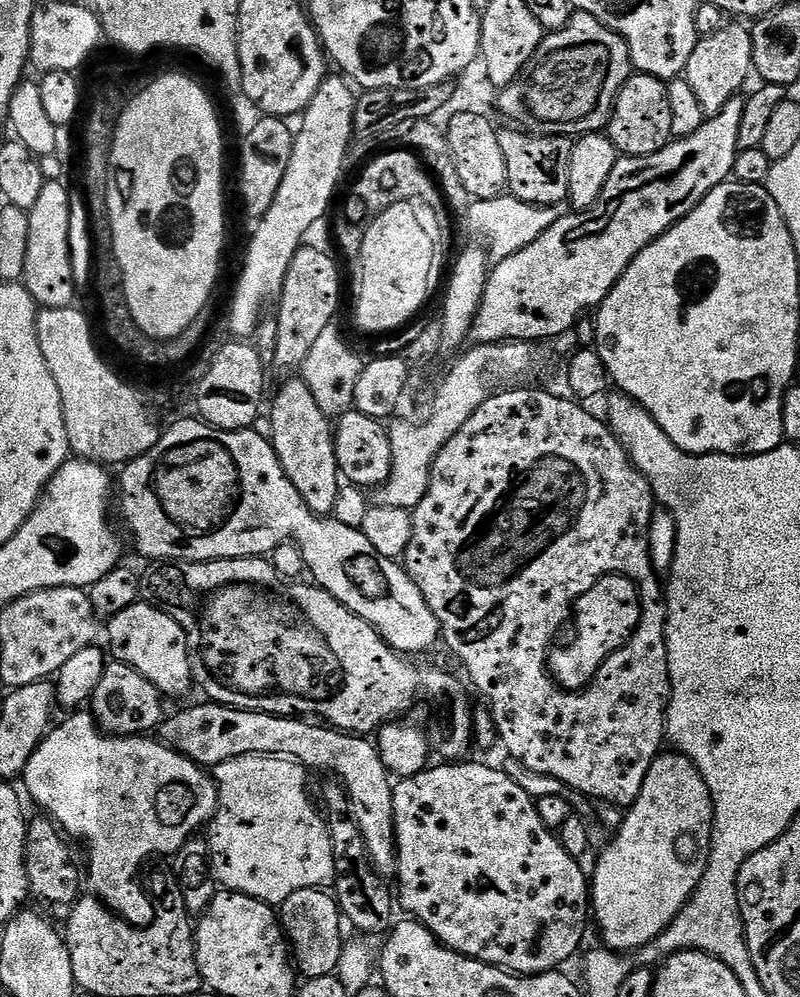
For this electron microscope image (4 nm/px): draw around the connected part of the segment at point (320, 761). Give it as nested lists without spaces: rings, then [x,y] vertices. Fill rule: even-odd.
[[[203,703],[196,704],[193,708],[184,708],[181,712],[174,713],[173,716],[171,713],[158,729],[159,739],[201,766],[215,766],[232,760],[236,756],[278,756],[291,758],[303,764],[308,770],[317,768],[320,772],[333,772],[336,775],[333,777],[348,791],[348,800],[352,803],[352,813],[358,822],[358,830],[362,830],[362,838],[366,838],[366,850],[370,854],[373,866],[385,878],[397,875],[394,794],[392,793],[394,780],[388,767],[382,762],[379,747],[373,741],[371,744],[371,739],[350,732],[342,732],[338,728],[325,726],[320,722],[309,722],[304,718],[271,716],[265,712],[247,712],[241,708],[227,708],[225,704]]]

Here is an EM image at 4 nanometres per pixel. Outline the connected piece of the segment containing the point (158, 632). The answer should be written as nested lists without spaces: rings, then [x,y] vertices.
[[[137,602],[107,621],[108,648],[113,661],[142,674],[165,697],[184,696],[194,684],[194,660],[188,657],[190,636],[170,614],[147,602]]]

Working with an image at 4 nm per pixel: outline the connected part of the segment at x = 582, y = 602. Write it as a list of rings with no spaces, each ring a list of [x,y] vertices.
[[[604,576],[589,585],[574,605],[572,642],[566,646],[559,645],[549,653],[548,667],[553,680],[568,691],[587,687],[608,657],[628,644],[640,618],[640,595],[636,584],[627,576]]]

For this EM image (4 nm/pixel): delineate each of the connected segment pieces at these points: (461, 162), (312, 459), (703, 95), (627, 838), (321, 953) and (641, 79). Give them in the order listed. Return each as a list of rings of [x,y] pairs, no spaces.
[[[460,112],[452,116],[446,123],[446,135],[450,154],[454,158],[454,166],[458,178],[462,178],[462,186],[466,194],[473,200],[499,200],[508,192],[508,175],[506,174],[506,157],[502,155],[502,145],[498,143],[497,125],[492,125],[480,112]]]
[[[303,377],[290,379],[279,390],[270,412],[270,428],[276,457],[308,508],[319,516],[331,515],[342,487],[334,426],[318,406]]]
[[[728,22],[724,27],[719,28],[714,34],[697,39],[694,54],[690,54],[690,62],[684,68],[683,79],[690,82],[690,90],[694,90],[694,95],[698,97],[705,117],[716,116],[730,102],[730,98],[741,95],[744,83],[748,80],[748,75],[753,75],[752,67],[752,33],[747,27],[743,28],[743,23]]]
[[[661,754],[650,766],[650,770],[646,774],[646,782],[642,786],[642,790],[638,794],[638,798],[624,812],[624,821],[620,829],[603,845],[600,857],[596,860],[596,869],[590,872],[590,908],[594,913],[594,924],[600,927],[600,936],[603,947],[612,949],[613,952],[621,954],[635,954],[641,948],[645,948],[650,942],[654,942],[664,931],[671,926],[674,918],[688,904],[689,898],[694,894],[694,890],[698,886],[702,874],[708,865],[708,855],[710,854],[710,846],[712,845],[712,795],[706,786],[706,782],[702,778],[702,774],[690,763],[685,756],[679,754]]]
[[[322,888],[297,890],[279,905],[278,919],[294,957],[295,971],[304,980],[331,976],[339,969],[346,940],[345,937],[340,937],[342,913],[331,891]]]
[[[643,74],[629,76],[616,95],[616,105],[612,107],[612,119],[608,122],[606,135],[611,138],[621,157],[645,156],[665,148],[673,139],[667,83]]]

